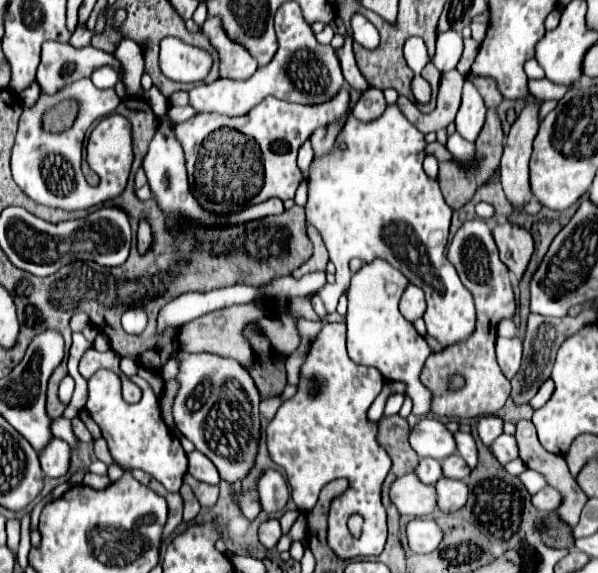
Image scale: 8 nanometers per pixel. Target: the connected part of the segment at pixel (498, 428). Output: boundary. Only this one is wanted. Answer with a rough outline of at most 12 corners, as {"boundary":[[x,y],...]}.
{"boundary":[[497,415],[479,419],[479,437],[491,445],[503,433],[503,419]]}

